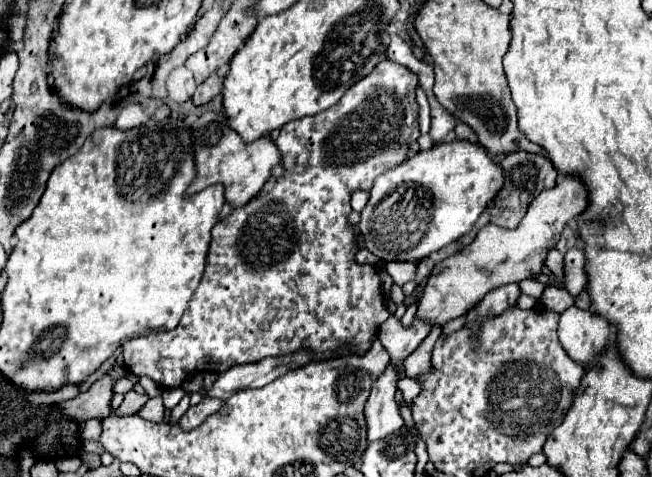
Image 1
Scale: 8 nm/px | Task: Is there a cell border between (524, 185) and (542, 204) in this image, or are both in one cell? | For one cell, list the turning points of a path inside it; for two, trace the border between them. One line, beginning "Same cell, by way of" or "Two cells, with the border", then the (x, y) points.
Two cells, with the border (491, 222), (493, 225), (515, 230), (523, 220), (523, 217), (525, 217), (531, 201), (544, 190), (552, 189), (561, 178), (561, 175)

